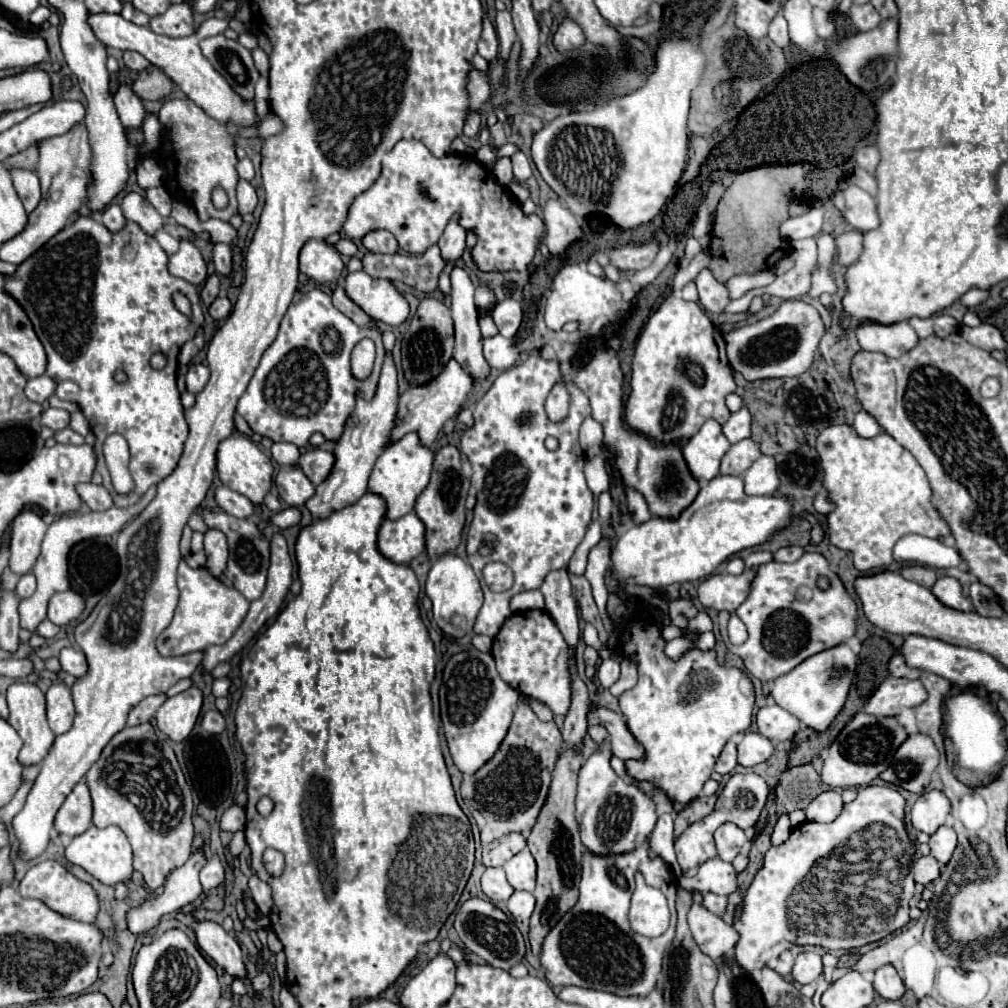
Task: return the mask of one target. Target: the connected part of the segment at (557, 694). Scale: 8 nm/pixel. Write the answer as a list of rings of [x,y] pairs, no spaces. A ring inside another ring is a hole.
[[[545,610],[515,612],[505,620],[493,640],[491,650],[497,672],[501,678],[525,696],[547,704],[553,714],[567,714],[571,704],[571,676],[569,676],[569,650],[559,628]]]

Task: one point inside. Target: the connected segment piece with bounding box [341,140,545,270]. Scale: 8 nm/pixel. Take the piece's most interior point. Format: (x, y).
(456, 184)

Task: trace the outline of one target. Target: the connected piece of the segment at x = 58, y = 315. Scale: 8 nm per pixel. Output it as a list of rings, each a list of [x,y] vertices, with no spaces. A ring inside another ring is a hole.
[[[79,216],[75,222],[57,232],[41,250],[21,262],[13,276],[7,274],[3,290],[25,310],[37,338],[45,348],[45,374],[55,380],[57,398],[79,404],[83,416],[87,418],[91,432],[95,434],[93,448],[97,454],[97,472],[103,476],[103,486],[109,490],[113,504],[117,508],[125,508],[139,502],[149,486],[159,484],[175,470],[187,438],[187,422],[183,416],[175,376],[181,346],[195,336],[197,328],[203,326],[203,310],[197,288],[169,274],[165,250],[135,222],[127,222],[123,232],[113,234],[99,220],[93,220],[93,216]],[[177,290],[189,298],[191,316],[185,316],[175,308],[171,296]],[[157,352],[167,356],[167,366],[163,370],[153,370],[149,364],[149,358]],[[117,370],[127,374],[125,382],[115,380]],[[115,432],[129,442],[131,450],[129,470],[135,480],[135,490],[129,496],[115,494],[101,452],[103,440]]]

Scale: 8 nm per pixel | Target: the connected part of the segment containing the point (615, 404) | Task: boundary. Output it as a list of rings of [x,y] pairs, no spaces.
[[[595,348],[589,356],[589,360],[575,364],[573,360],[559,362],[561,364],[561,374],[563,382],[555,384],[555,388],[547,396],[547,416],[553,422],[559,422],[567,416],[571,396],[567,392],[565,382],[575,382],[579,384],[577,378],[587,378],[589,380],[589,402],[593,408],[593,418],[603,426],[605,432],[605,446],[609,452],[615,456],[617,470],[621,474],[623,486],[633,488],[639,494],[643,494],[649,512],[657,518],[679,518],[681,512],[695,500],[699,494],[699,482],[691,476],[687,462],[683,460],[683,446],[681,444],[657,444],[655,440],[631,430],[627,422],[623,420],[623,370],[619,366],[619,358],[611,350]]]

